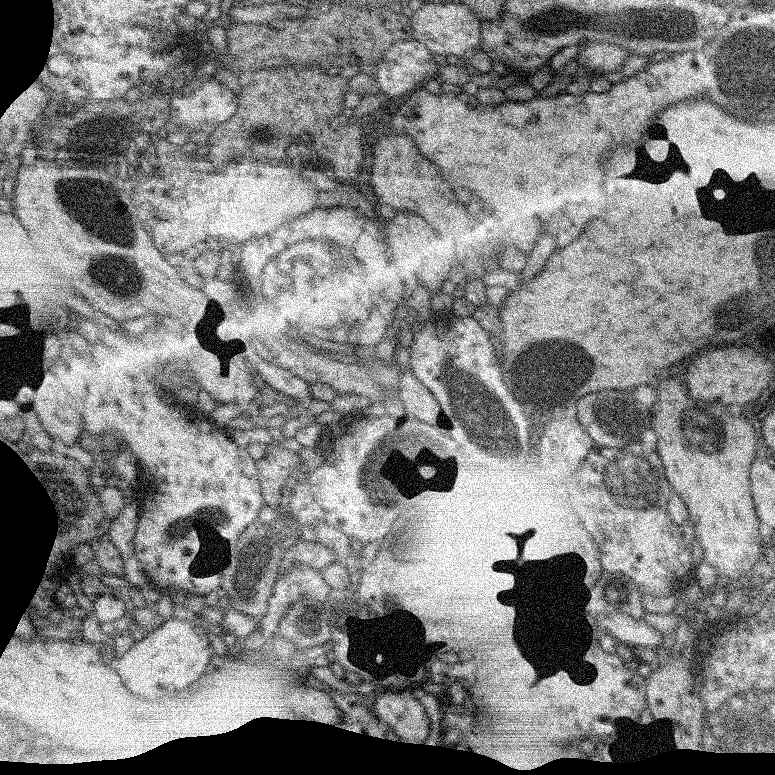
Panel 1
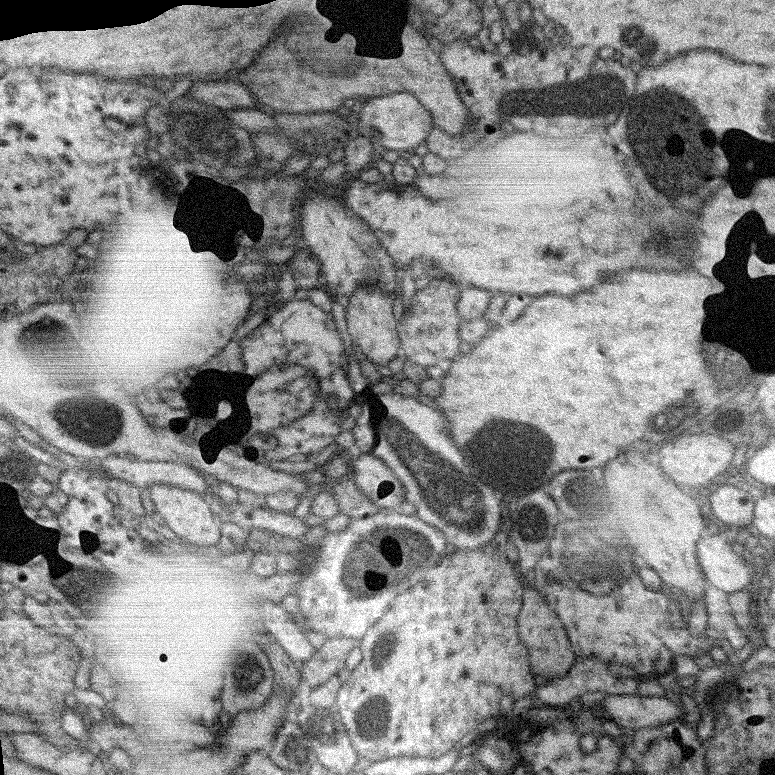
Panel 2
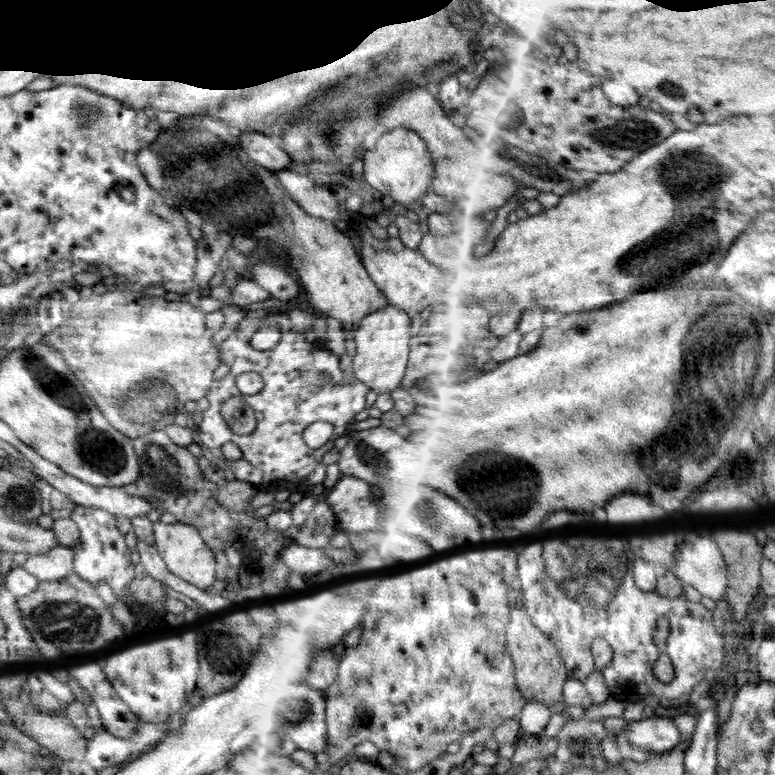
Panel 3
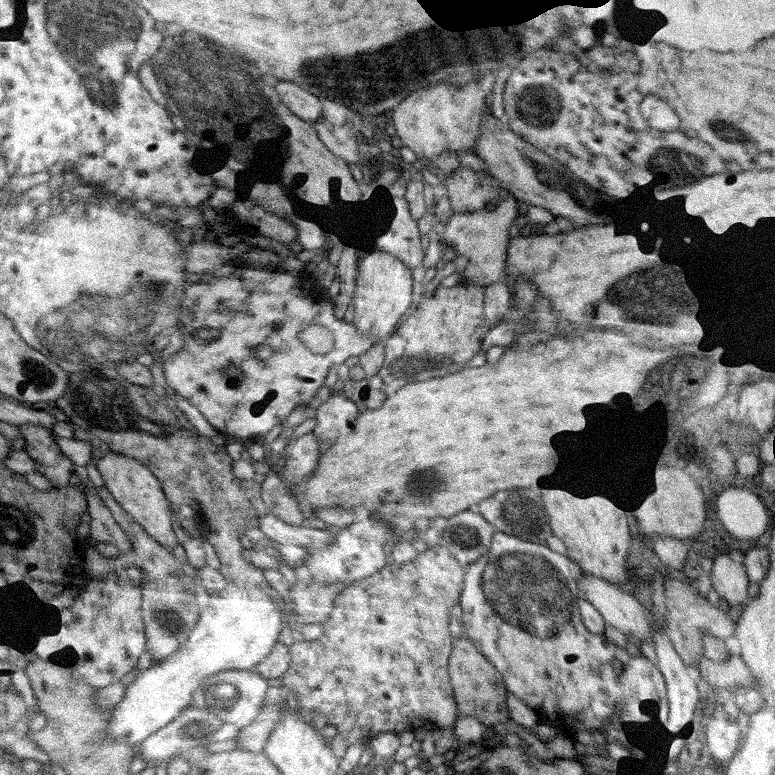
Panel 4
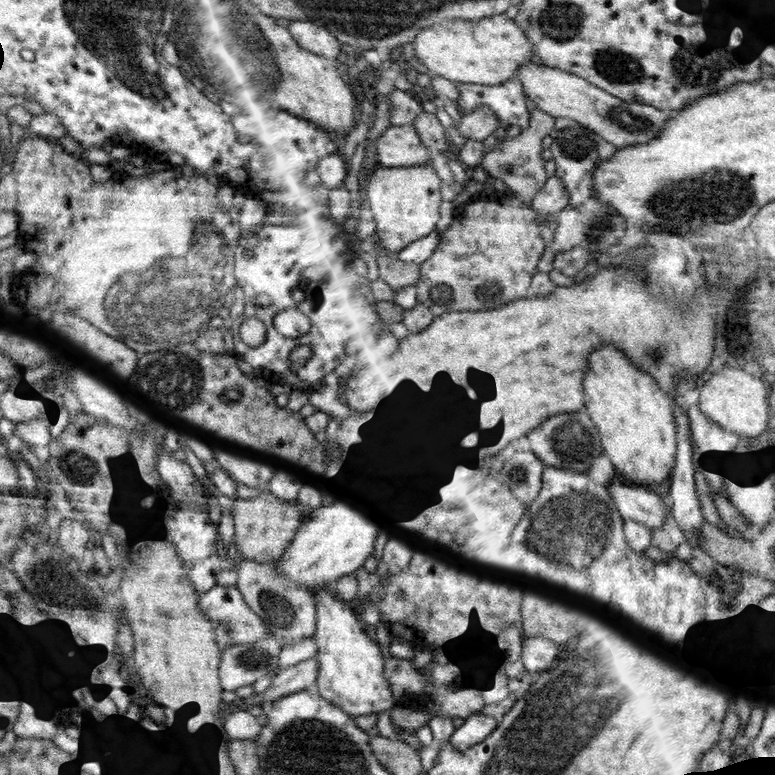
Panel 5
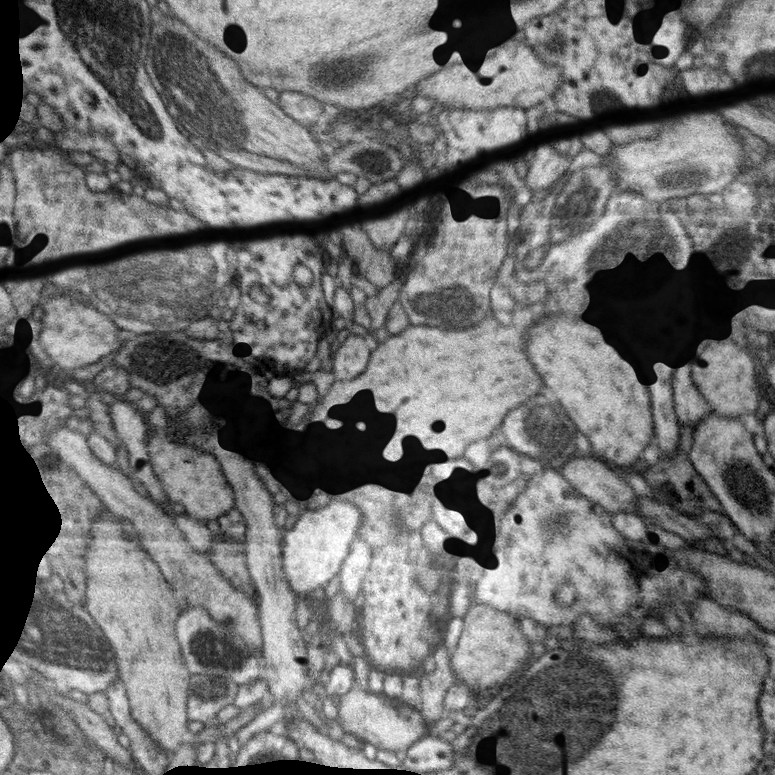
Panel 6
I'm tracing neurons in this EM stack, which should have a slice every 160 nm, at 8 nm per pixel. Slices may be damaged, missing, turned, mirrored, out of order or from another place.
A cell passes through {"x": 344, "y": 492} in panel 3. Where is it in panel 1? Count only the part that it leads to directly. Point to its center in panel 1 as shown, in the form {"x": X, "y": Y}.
{"x": 415, "y": 397}

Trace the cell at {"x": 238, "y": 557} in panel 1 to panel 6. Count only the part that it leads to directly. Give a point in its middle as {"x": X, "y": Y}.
{"x": 232, "y": 559}

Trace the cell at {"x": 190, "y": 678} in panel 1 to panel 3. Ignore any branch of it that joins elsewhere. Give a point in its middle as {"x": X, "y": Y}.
{"x": 220, "y": 727}

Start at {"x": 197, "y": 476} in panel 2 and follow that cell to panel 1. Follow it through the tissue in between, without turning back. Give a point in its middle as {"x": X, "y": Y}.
{"x": 280, "y": 380}

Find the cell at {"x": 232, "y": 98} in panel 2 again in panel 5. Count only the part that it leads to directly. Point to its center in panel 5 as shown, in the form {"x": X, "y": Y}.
{"x": 307, "y": 35}

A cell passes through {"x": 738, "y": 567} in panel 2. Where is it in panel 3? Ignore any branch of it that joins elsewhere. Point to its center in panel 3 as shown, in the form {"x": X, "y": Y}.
{"x": 700, "y": 565}

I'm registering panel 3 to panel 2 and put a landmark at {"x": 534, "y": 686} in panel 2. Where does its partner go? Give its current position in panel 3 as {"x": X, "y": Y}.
{"x": 526, "y": 702}

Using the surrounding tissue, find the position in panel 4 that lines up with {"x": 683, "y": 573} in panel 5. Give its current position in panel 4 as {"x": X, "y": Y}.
{"x": 640, "y": 665}

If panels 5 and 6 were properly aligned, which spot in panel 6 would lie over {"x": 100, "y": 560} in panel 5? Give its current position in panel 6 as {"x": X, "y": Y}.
{"x": 65, "y": 595}

